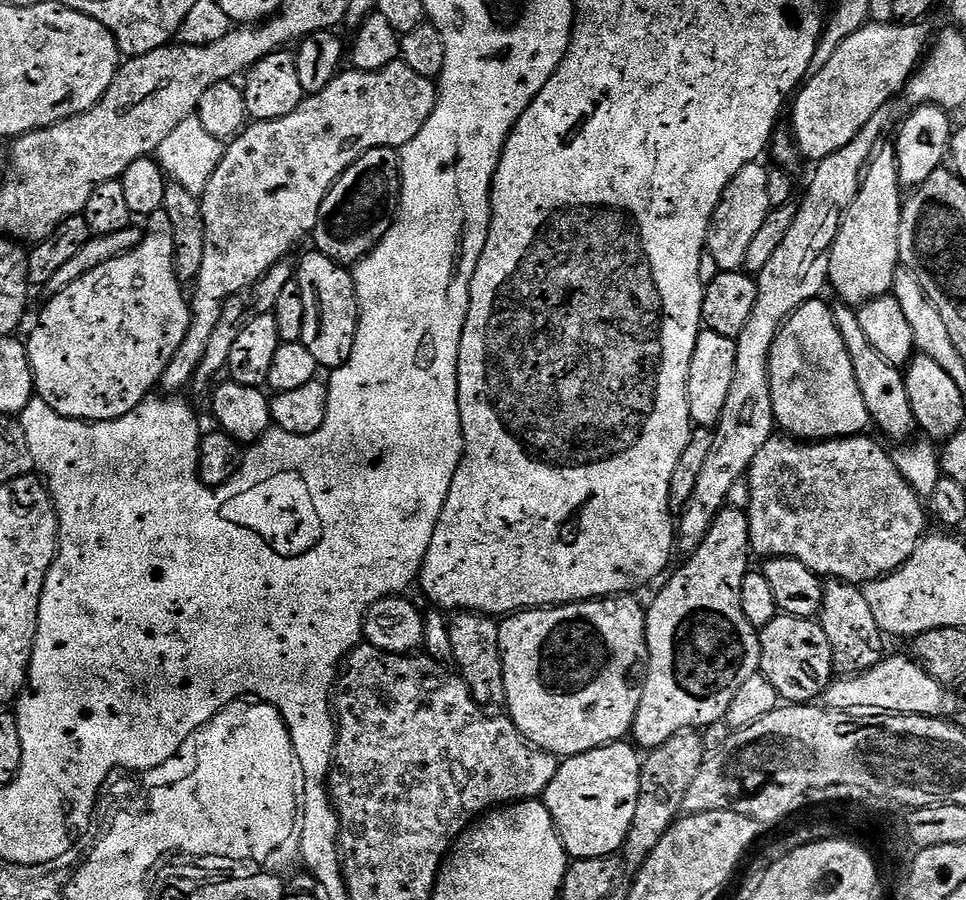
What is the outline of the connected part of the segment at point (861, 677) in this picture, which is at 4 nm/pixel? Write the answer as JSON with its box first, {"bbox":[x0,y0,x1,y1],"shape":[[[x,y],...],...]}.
{"bbox":[827,655,949,716],"shape":[[[885,655],[880,663],[868,671],[853,675],[852,680],[837,679],[828,689],[827,699],[832,699],[831,707],[836,710],[853,708],[856,714],[895,714],[897,716],[945,715],[948,708],[949,689],[935,680],[911,655]]]}

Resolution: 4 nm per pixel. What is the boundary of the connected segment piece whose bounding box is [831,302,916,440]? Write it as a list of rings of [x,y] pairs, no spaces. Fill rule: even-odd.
[[[836,302],[831,305],[838,330],[850,354],[850,362],[854,366],[854,378],[858,382],[858,390],[862,390],[862,402],[866,402],[868,419],[873,425],[877,424],[892,440],[904,440],[916,428],[916,419],[910,406],[910,394],[906,390],[904,372],[896,368],[874,346],[870,346],[870,338],[862,331],[860,317],[853,305]]]

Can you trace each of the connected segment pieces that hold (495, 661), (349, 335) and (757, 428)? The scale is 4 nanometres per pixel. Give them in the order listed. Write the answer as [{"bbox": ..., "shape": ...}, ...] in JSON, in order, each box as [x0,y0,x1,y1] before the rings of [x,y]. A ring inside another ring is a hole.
[{"bbox":[448,611,506,710],"shape":[[[461,611],[449,623],[448,633],[452,647],[452,664],[460,667],[458,669],[460,679],[468,683],[468,689],[472,691],[473,698],[481,706],[487,706],[492,710],[499,709],[496,707],[499,704],[501,707],[506,701],[504,649],[500,646],[501,625],[491,616]]]},{"bbox":[294,250,360,370],"shape":[[[309,250],[304,257],[300,260],[300,268],[298,264],[298,271],[294,276],[295,283],[300,286],[300,293],[302,294],[302,306],[306,310],[306,318],[302,318],[302,338],[300,343],[306,346],[306,350],[310,350],[310,354],[314,354],[317,365],[321,369],[331,370],[334,368],[341,368],[343,364],[350,358],[350,354],[354,350],[354,342],[356,341],[356,335],[358,334],[358,322],[360,321],[360,307],[358,306],[358,298],[356,297],[356,283],[352,281],[352,272],[343,264],[339,264],[336,260],[326,258],[326,254],[317,252],[315,250]]]},{"bbox":[678,107,897,554],"shape":[[[891,107],[878,110],[857,136],[842,150],[830,154],[819,161],[812,172],[812,181],[808,189],[798,200],[796,217],[786,230],[786,238],[778,245],[778,250],[770,257],[770,262],[762,266],[755,277],[758,298],[754,302],[754,314],[746,322],[746,330],[737,336],[736,361],[734,362],[734,382],[730,382],[730,394],[726,398],[726,407],[722,418],[715,426],[712,438],[710,458],[702,468],[702,474],[692,492],[691,499],[684,505],[678,516],[678,548],[684,554],[695,552],[696,548],[710,530],[716,515],[726,507],[728,495],[736,483],[748,475],[748,468],[754,462],[758,450],[774,434],[774,410],[770,394],[770,350],[774,338],[780,333],[780,327],[806,302],[817,299],[820,291],[828,284],[828,267],[834,242],[838,238],[840,223],[844,221],[844,211],[854,202],[860,189],[864,169],[869,160],[881,147],[884,135],[892,123],[897,123]]]}]

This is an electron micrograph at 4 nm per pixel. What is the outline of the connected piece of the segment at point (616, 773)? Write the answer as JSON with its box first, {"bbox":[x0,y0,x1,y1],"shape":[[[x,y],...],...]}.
{"bbox":[542,742,641,860],"shape":[[[628,742],[607,744],[561,763],[542,799],[572,860],[603,860],[623,849],[638,806],[641,763],[641,753]]]}

